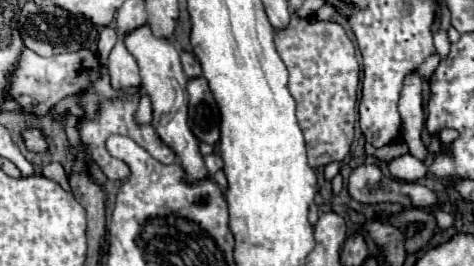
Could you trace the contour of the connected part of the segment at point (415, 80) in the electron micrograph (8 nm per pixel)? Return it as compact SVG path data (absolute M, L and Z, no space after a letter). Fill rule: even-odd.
M412 72L404 78L398 112L400 112L400 126L402 138L406 140L410 154L418 160L426 158L426 146L420 140L420 132L424 126L424 110L422 110L422 78L418 72Z

